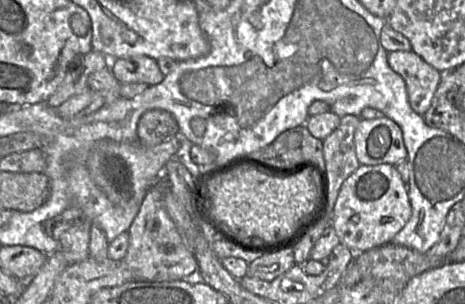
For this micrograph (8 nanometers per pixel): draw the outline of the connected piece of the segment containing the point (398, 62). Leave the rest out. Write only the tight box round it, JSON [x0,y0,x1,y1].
[387,50,441,116]

